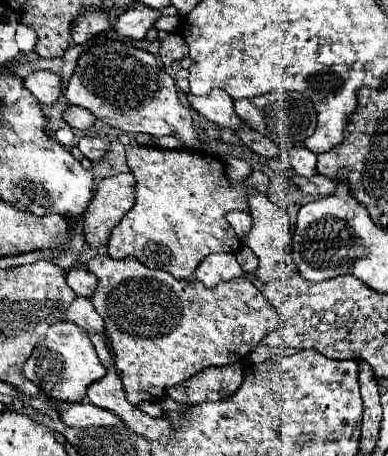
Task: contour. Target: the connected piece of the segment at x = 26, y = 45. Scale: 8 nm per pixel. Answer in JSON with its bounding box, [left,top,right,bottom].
[17,24,37,52]

